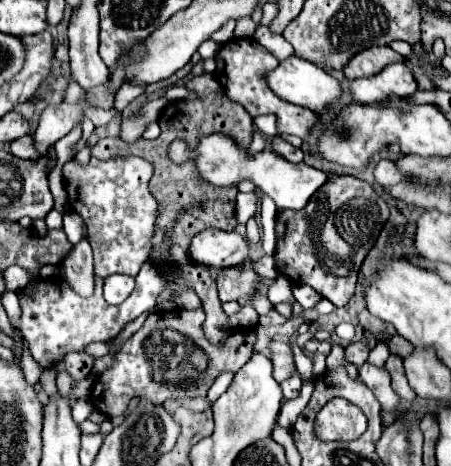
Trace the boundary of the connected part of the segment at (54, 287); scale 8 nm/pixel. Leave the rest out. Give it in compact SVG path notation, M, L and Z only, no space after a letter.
M143 264L137 274L135 292L119 306L111 306L103 298L103 278L95 278L95 294L91 298L77 296L65 282L39 280L31 298L21 296L21 334L27 342L27 348L33 360L41 366L41 370L61 366L65 354L83 352L93 342L109 342L113 340L129 322L133 322L143 312L155 308L157 296L167 288L165 278L157 272L155 264Z

